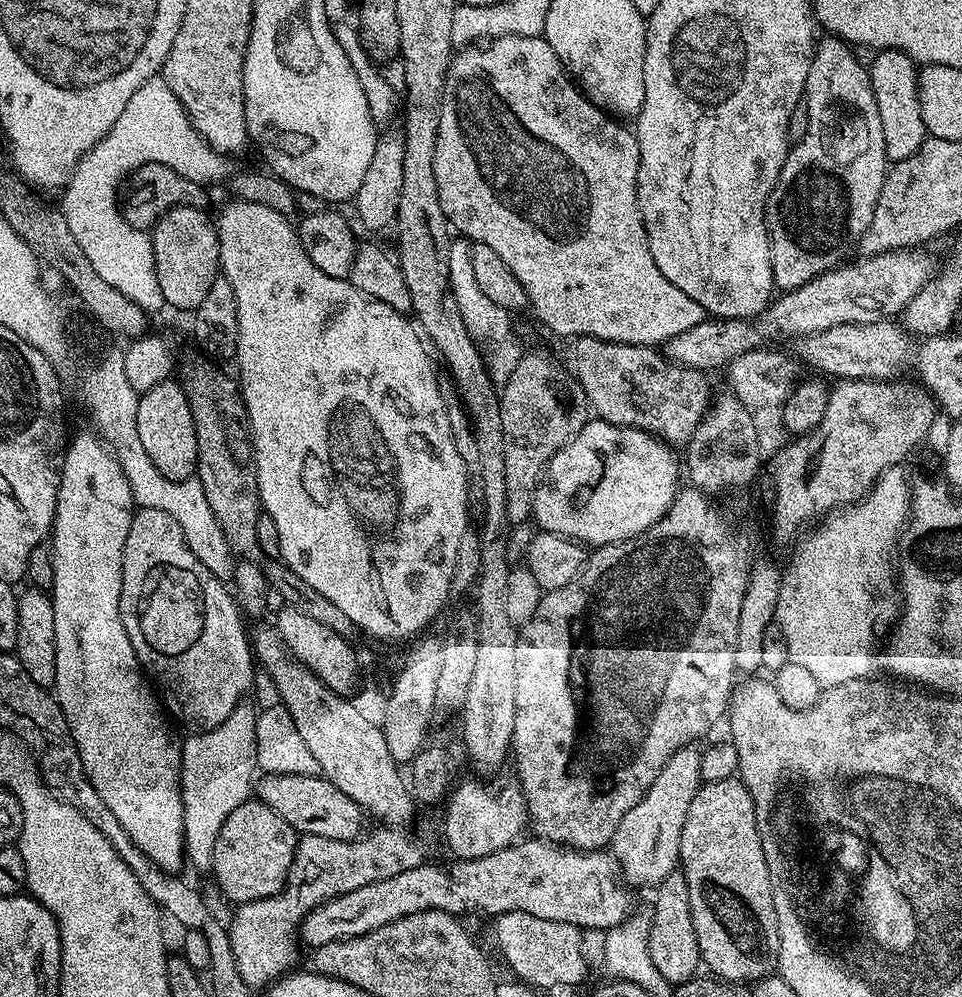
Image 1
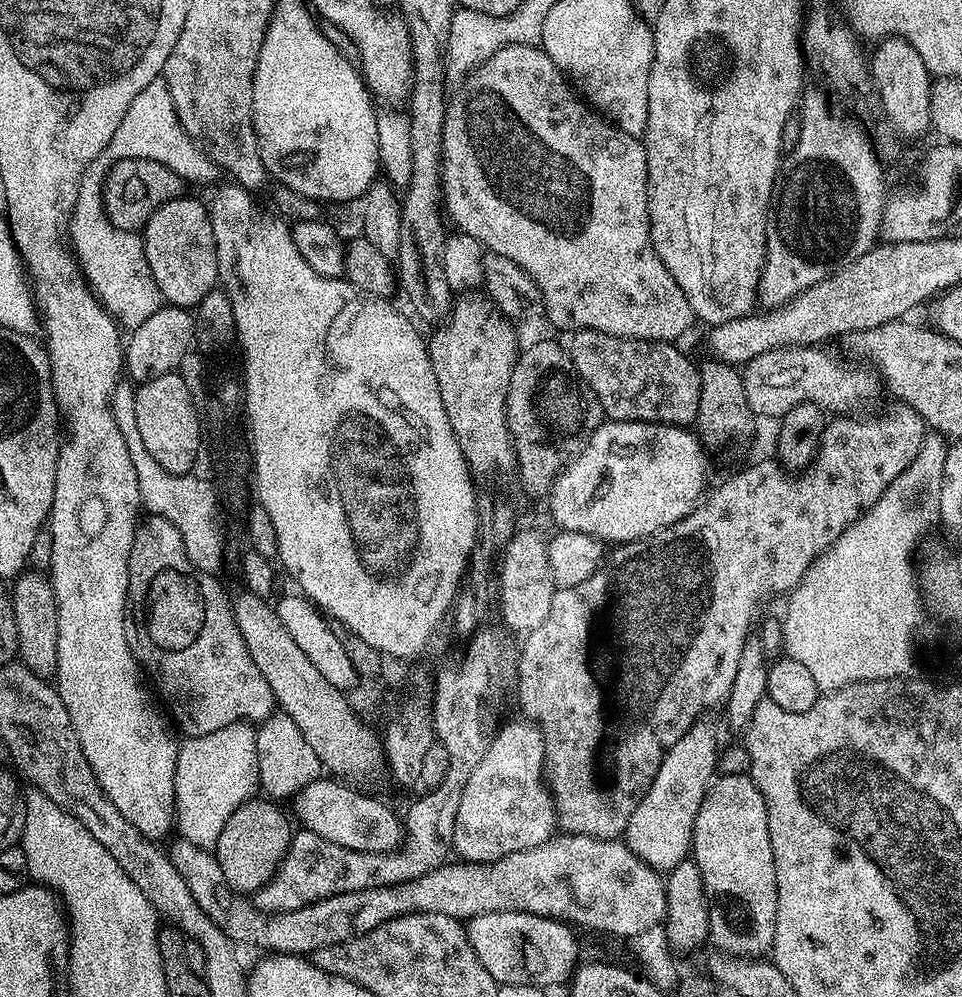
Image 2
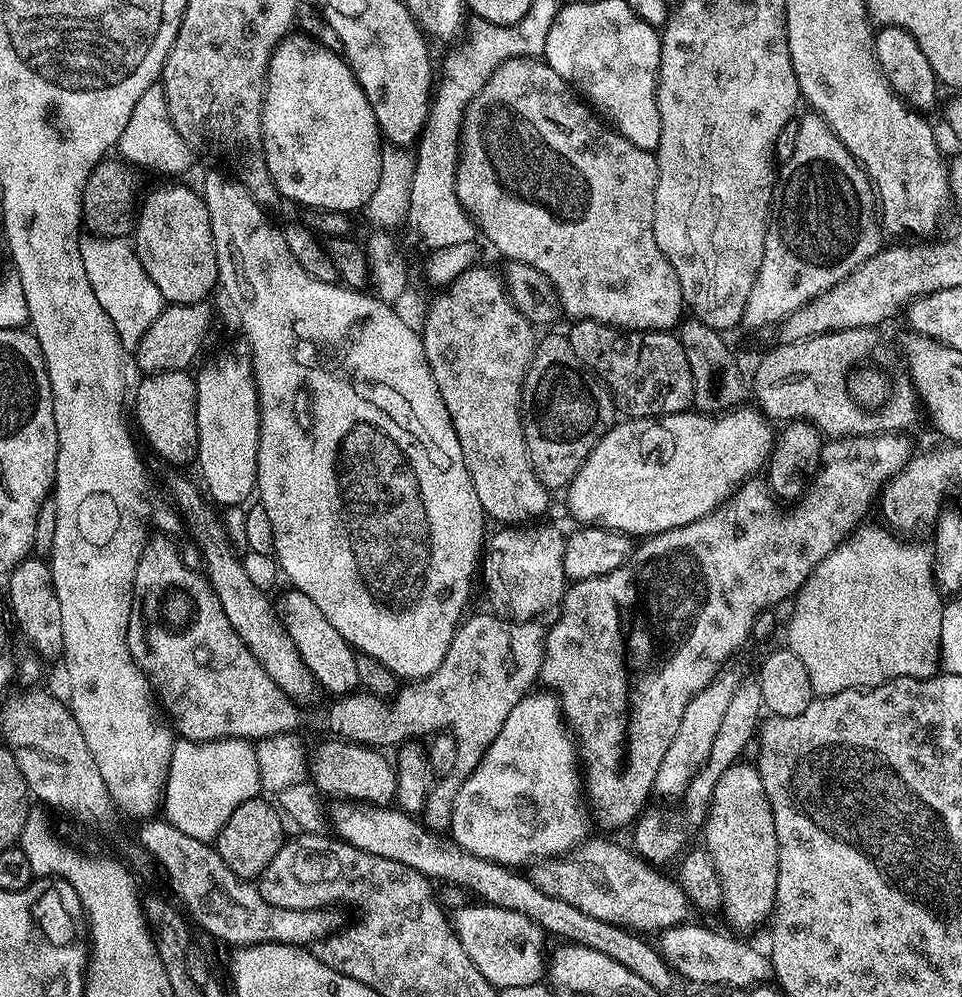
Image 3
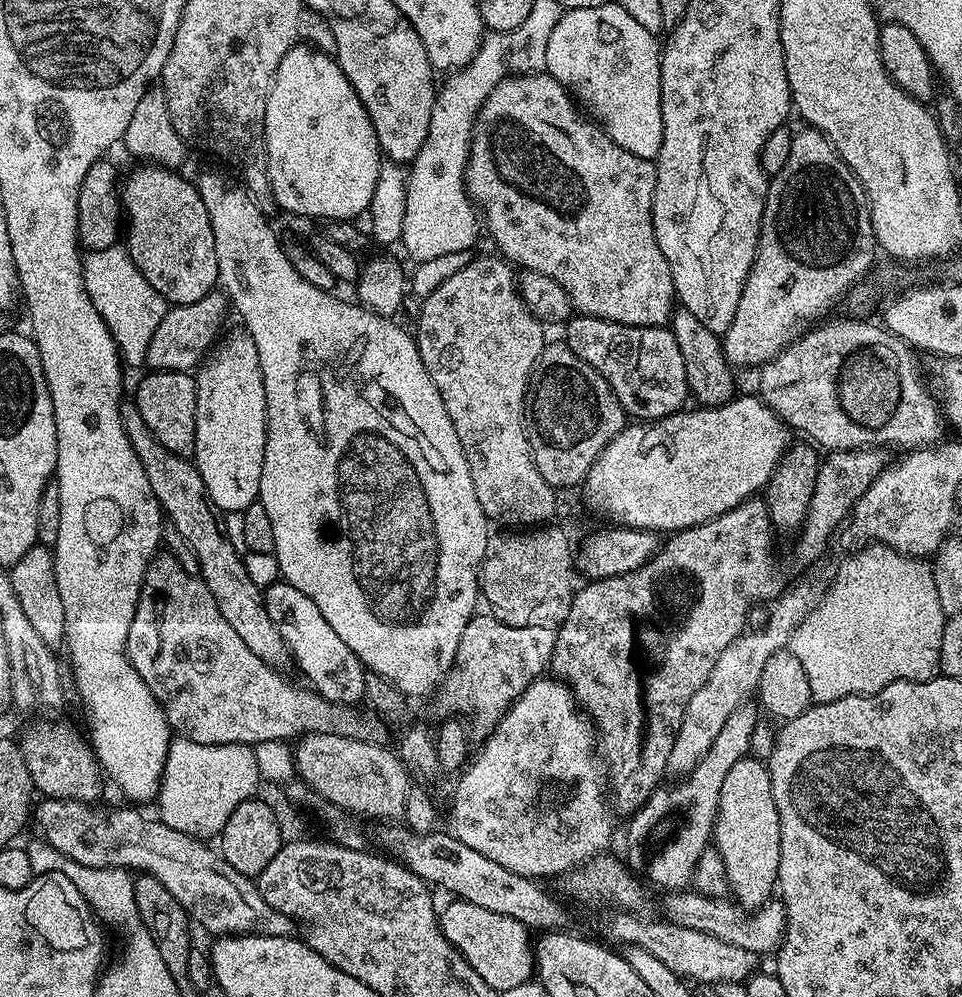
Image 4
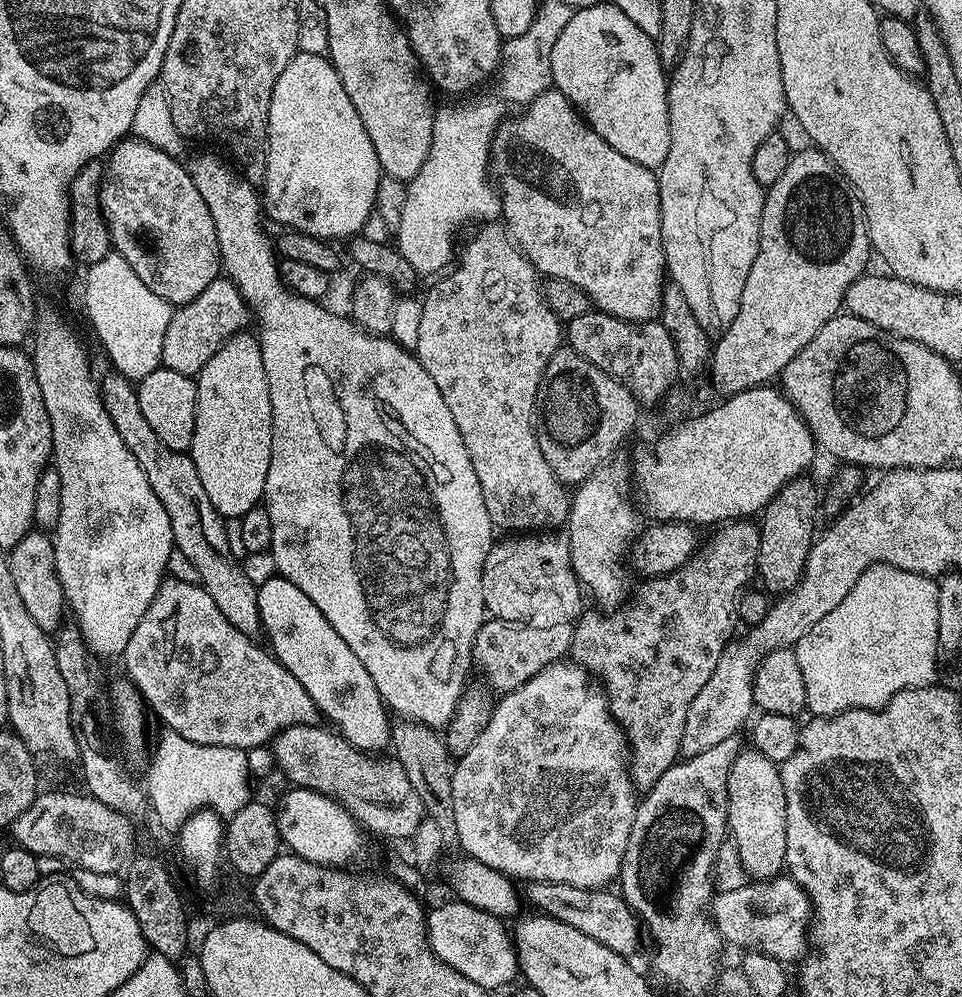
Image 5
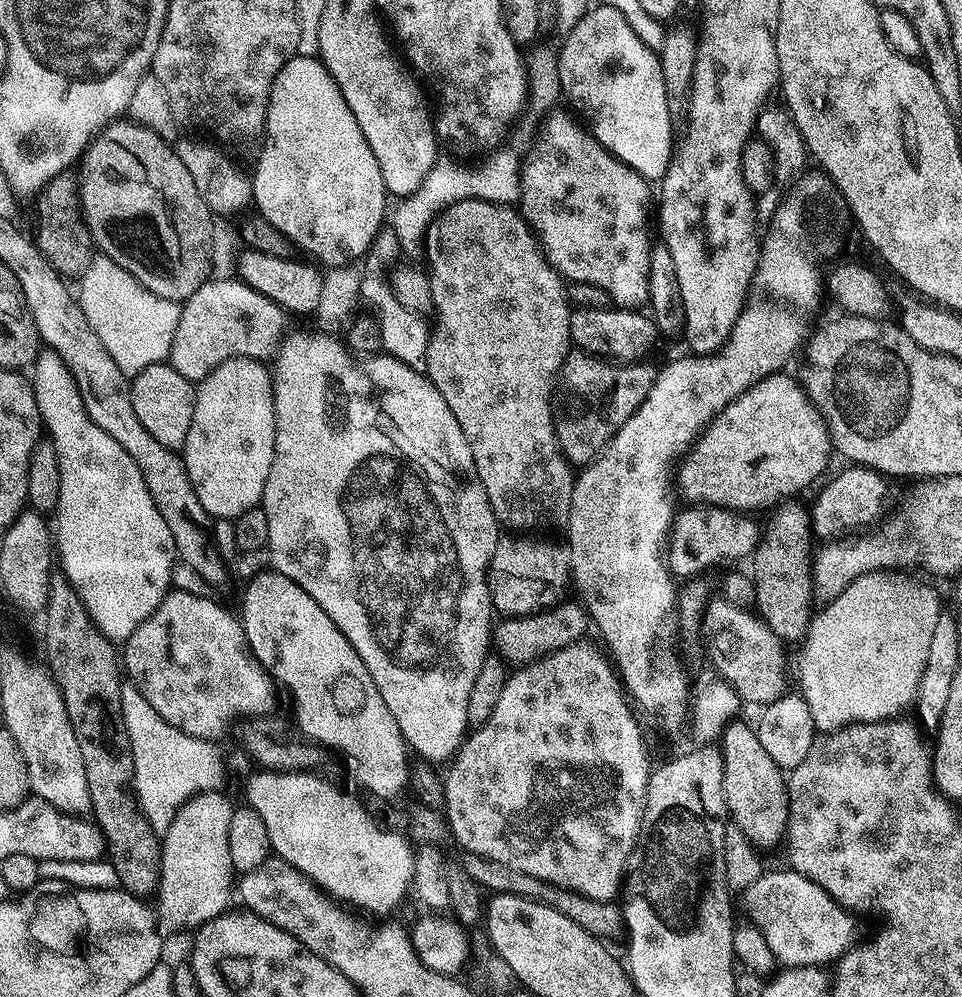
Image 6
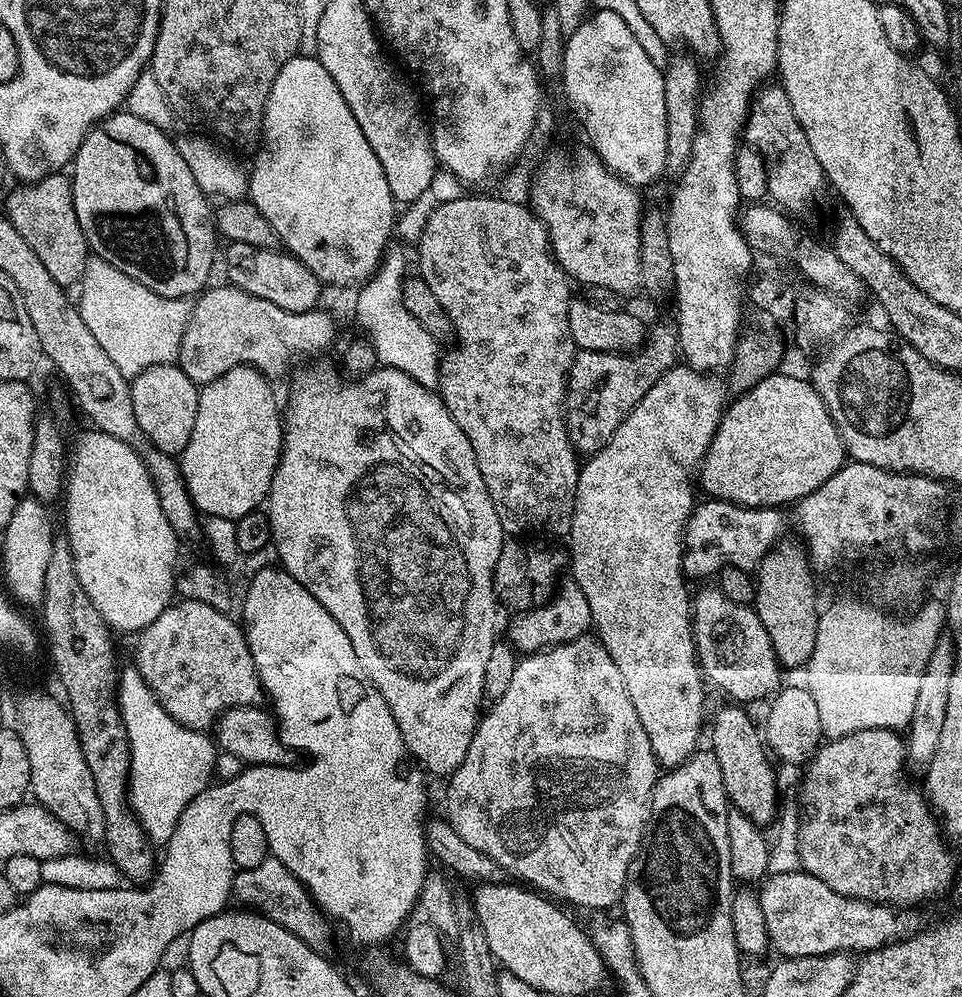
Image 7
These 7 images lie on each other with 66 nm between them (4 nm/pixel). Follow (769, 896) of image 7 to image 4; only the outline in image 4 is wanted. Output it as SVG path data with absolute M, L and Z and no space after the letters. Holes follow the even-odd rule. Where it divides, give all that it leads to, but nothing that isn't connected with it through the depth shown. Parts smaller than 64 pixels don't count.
M672 894L668 900L668 908L673 912L673 917L680 918L684 912L685 921L690 922L691 927L703 929L714 938L724 942L733 943L734 946L742 947L744 950L757 954L769 952L775 953L779 949L784 938L784 925L786 917L784 915L784 905L780 902L769 902L762 908L752 911L737 906L728 898L705 898L699 894L682 897L682 894Z

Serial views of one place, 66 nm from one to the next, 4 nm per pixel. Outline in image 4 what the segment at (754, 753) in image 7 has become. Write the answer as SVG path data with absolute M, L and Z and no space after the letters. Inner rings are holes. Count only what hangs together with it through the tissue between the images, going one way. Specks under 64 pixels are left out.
M745 758L734 762L730 774L722 782L722 794L718 802L718 814L714 829L714 847L726 866L728 886L735 903L745 910L764 907L773 899L778 888L778 862L782 846L782 830L778 818L778 806L770 790L770 774L763 759Z

